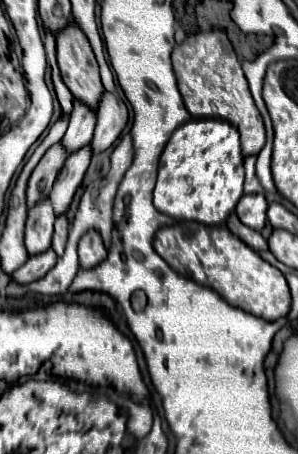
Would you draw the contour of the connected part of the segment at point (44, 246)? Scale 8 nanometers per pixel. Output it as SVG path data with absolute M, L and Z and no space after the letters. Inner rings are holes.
M46 199L42 205L36 205L36 209L28 211L24 245L30 257L50 249L52 231L54 231L54 213L50 209L50 201Z

